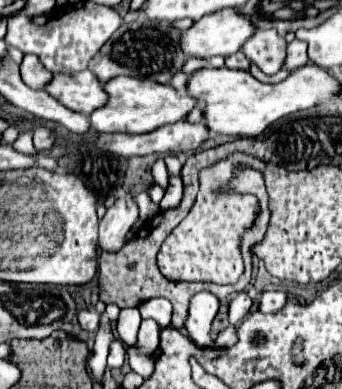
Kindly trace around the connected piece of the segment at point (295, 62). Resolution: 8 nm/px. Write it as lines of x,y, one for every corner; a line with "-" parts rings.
300,40
290,42
288,48
286,48
286,62
282,64
282,68
288,70
288,72
292,72
292,70
296,70
300,66
306,66
308,64
306,48
308,48
306,42
300,42

